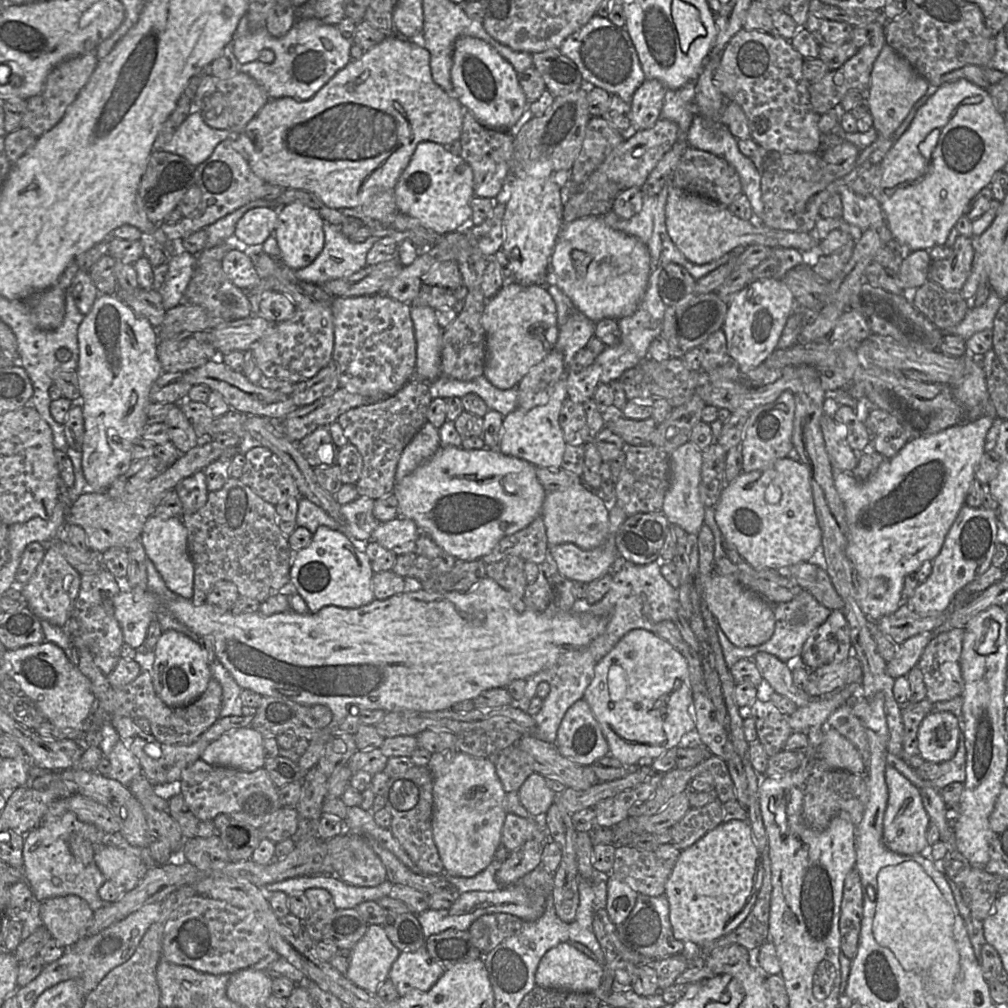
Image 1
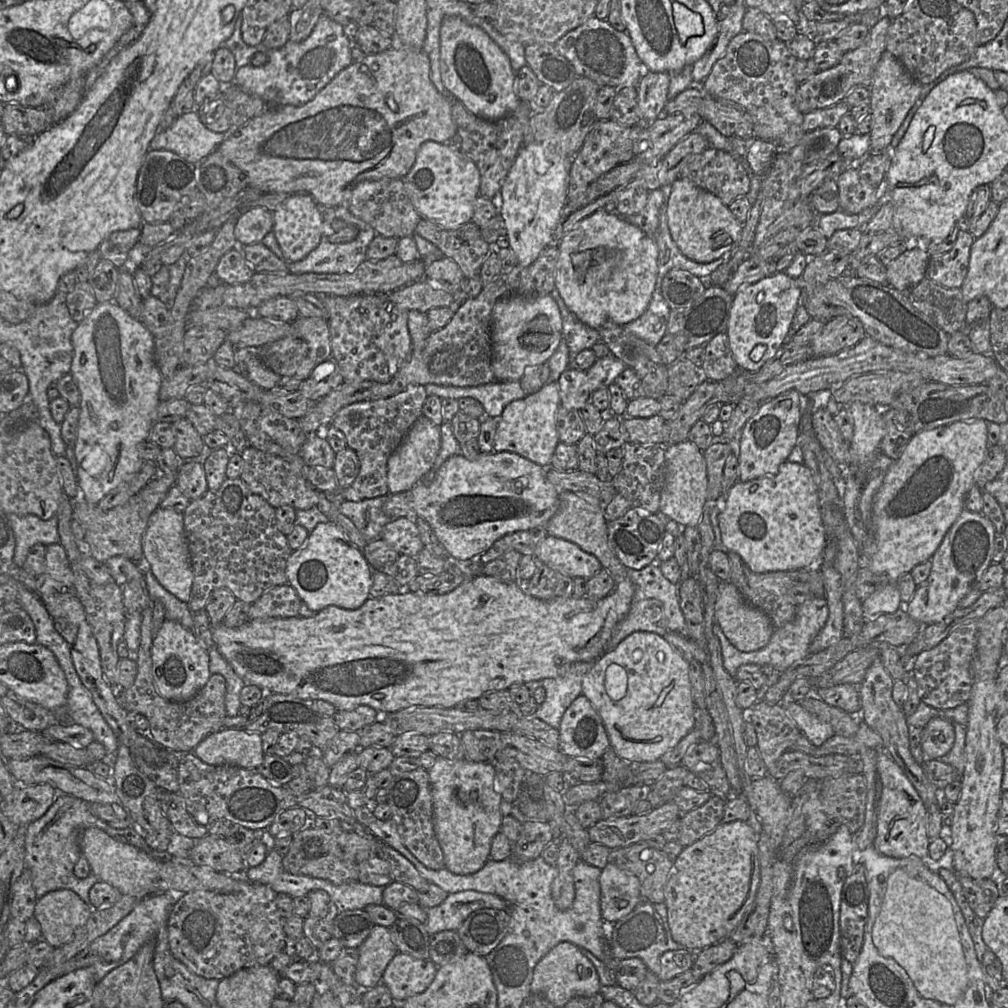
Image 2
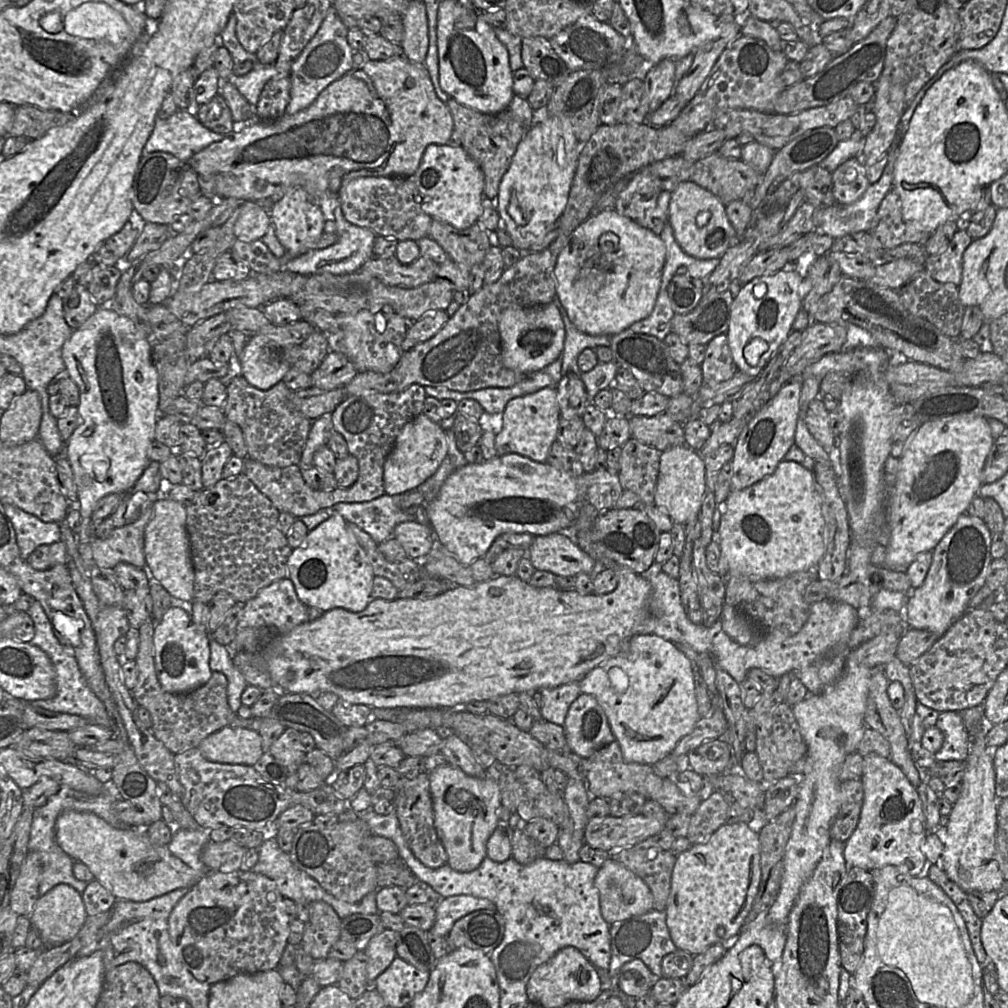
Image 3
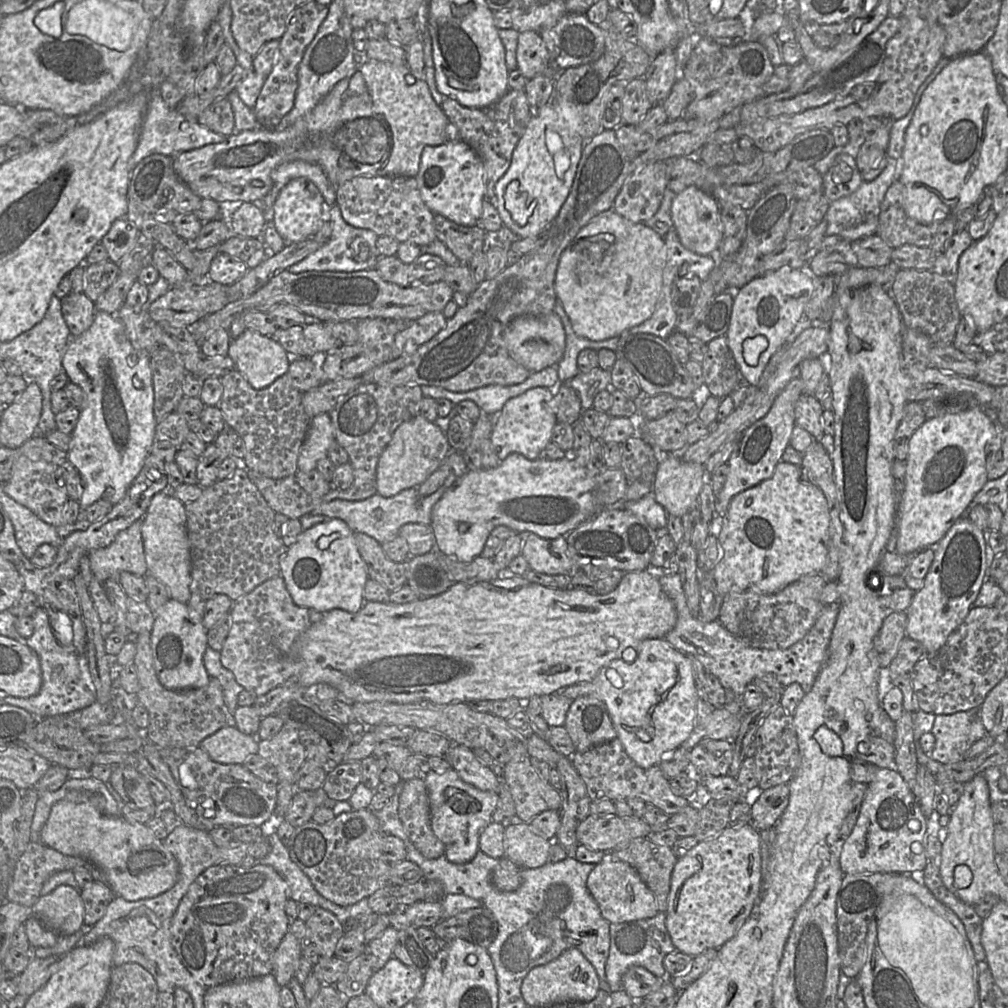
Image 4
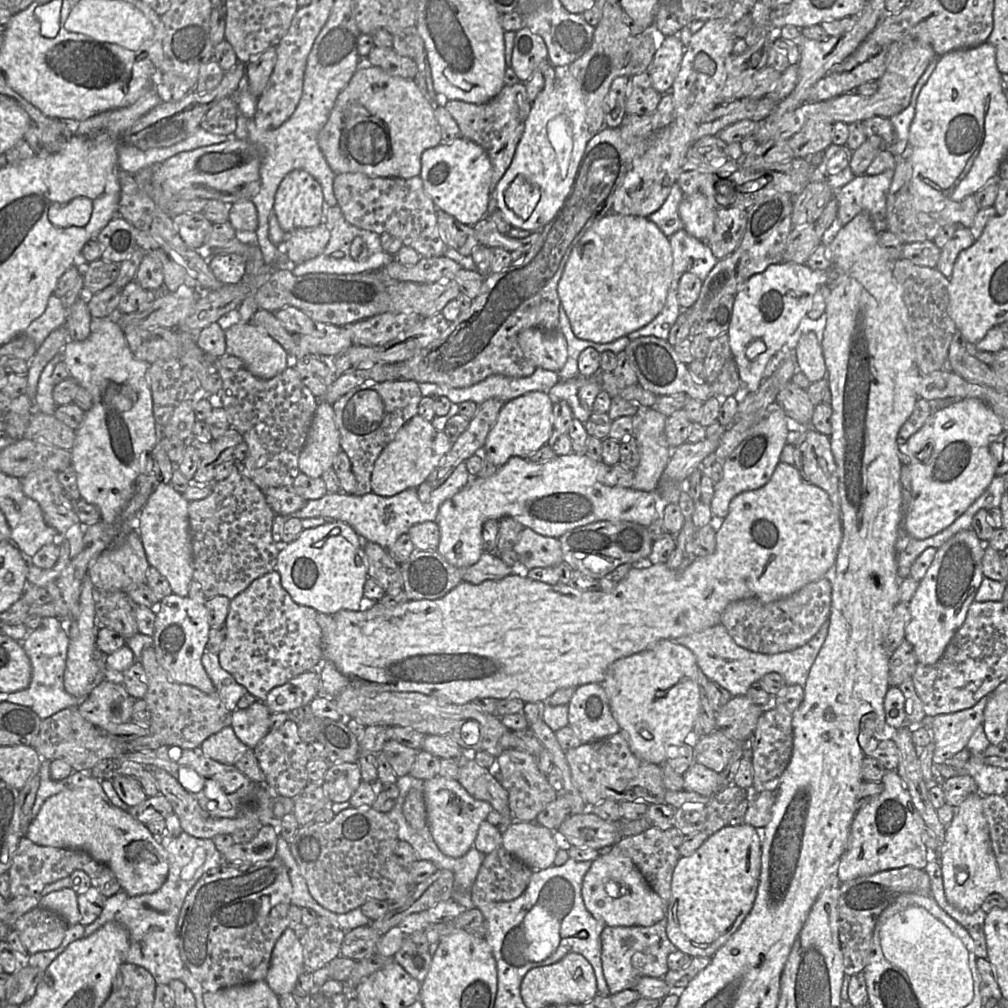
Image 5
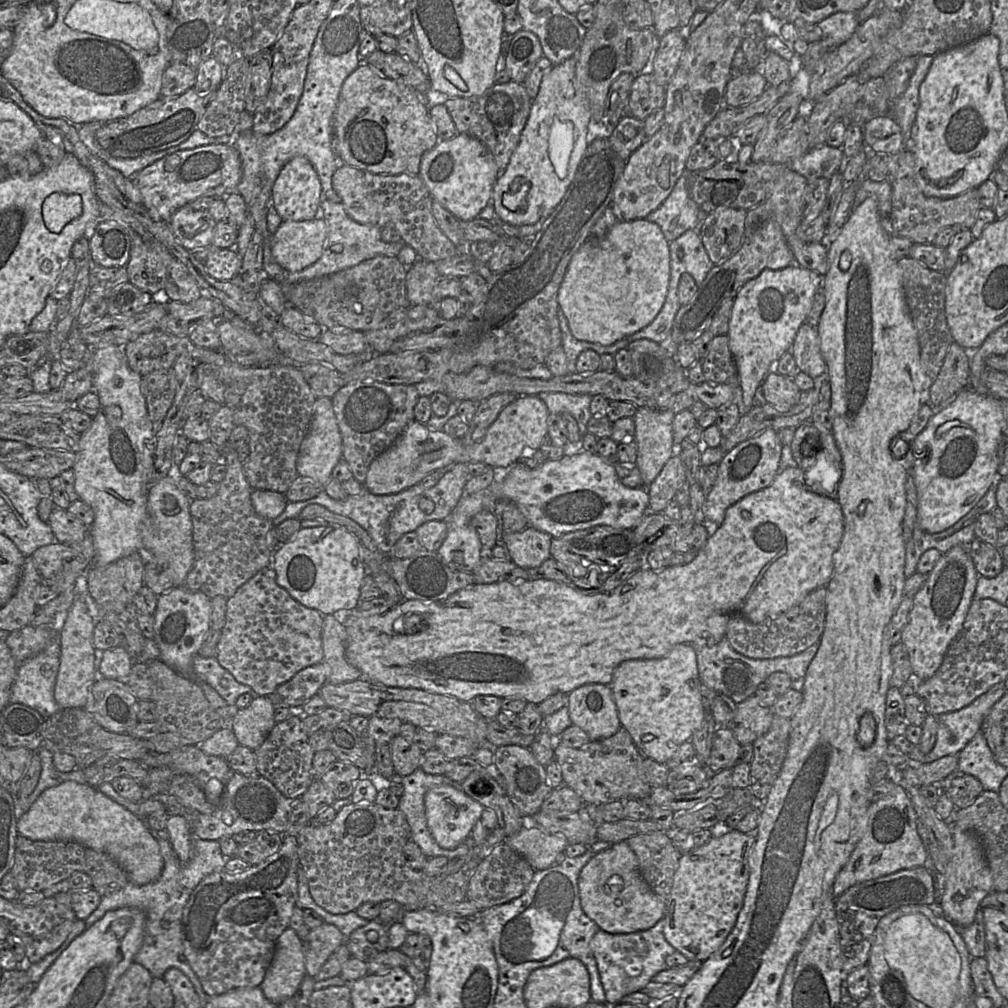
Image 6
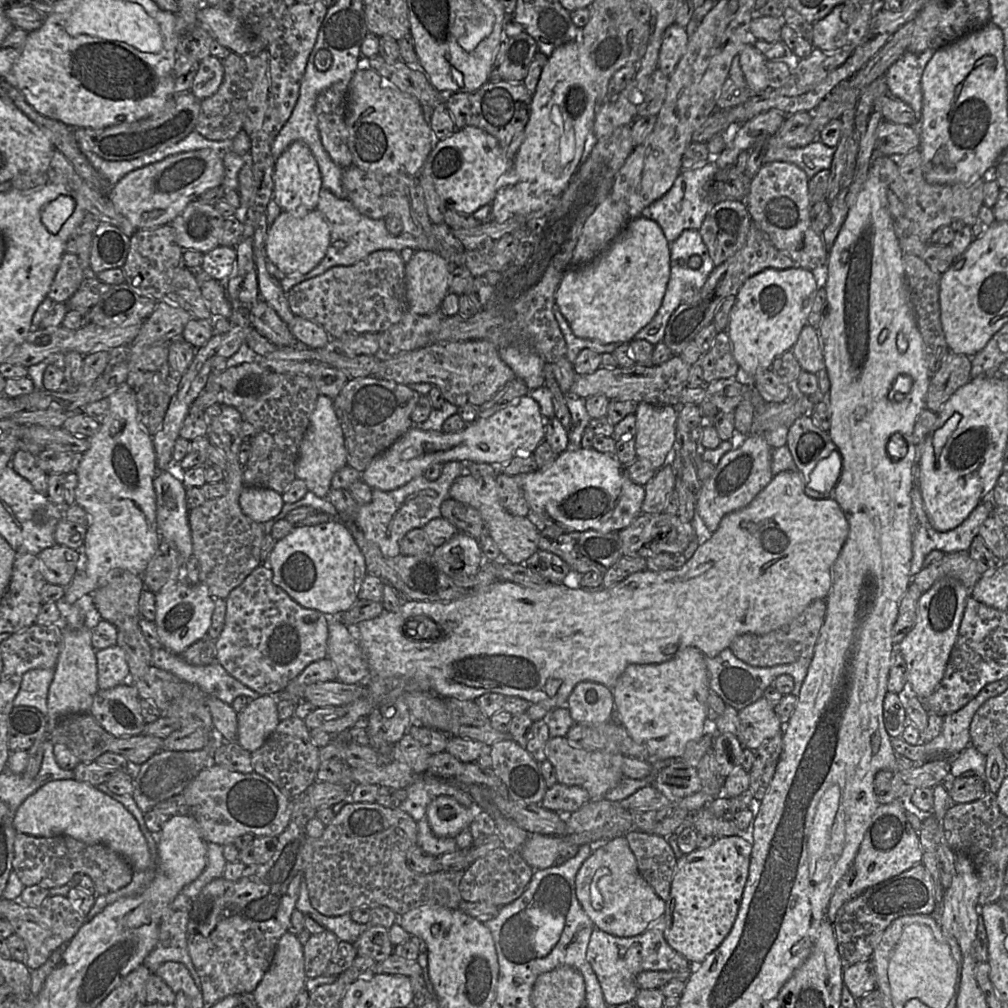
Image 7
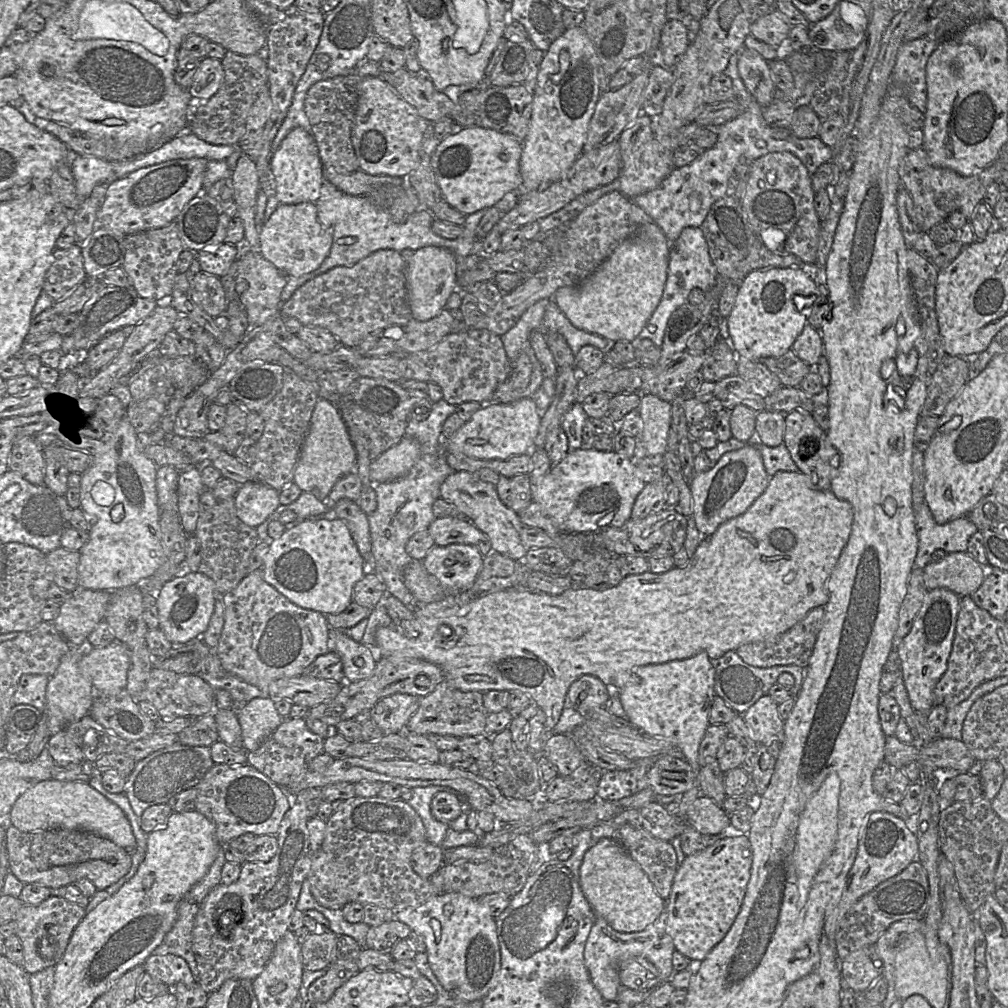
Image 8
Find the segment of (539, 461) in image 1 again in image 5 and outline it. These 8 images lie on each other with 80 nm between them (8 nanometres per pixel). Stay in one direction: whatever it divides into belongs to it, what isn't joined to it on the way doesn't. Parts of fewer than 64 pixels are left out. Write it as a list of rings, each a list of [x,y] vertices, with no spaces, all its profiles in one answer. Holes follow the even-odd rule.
[[[532,391],[504,403],[496,423],[490,430],[481,455],[497,467],[503,466],[511,457],[528,459],[548,443],[554,430],[554,403],[547,392]]]

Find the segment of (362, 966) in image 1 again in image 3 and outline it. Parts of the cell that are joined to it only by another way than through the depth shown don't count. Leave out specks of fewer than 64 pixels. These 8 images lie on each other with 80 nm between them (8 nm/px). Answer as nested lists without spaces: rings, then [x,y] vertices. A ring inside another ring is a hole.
[[[385,928],[371,938],[365,954],[368,957],[367,980],[370,985],[392,963],[396,954],[396,942],[399,932]]]

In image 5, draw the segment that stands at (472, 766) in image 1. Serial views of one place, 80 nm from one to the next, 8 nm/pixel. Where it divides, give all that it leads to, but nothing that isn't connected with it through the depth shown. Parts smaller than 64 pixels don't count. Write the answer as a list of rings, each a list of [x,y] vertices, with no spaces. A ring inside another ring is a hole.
[[[435,776],[424,782],[427,824],[434,842],[449,857],[465,855],[472,847],[481,822],[493,810],[491,804],[473,798],[458,780]]]

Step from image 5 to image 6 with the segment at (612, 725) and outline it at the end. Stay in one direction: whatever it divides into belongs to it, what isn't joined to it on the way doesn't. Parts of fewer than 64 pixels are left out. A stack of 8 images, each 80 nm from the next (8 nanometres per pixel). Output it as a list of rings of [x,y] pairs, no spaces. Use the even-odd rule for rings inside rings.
[[[589,683],[567,694],[572,724],[587,733],[590,741],[614,735],[621,727],[610,685]]]

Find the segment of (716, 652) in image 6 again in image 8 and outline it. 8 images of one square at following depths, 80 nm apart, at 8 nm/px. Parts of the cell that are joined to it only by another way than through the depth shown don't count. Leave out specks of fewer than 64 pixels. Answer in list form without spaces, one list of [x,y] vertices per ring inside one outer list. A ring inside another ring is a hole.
[[[735,650],[726,652],[718,659],[710,658],[710,661],[715,669],[716,695],[742,716],[763,695],[769,693],[770,688],[777,683],[778,677],[782,673],[792,674],[795,678],[794,687],[790,690],[791,696],[799,696],[806,677],[806,669],[797,665],[778,665],[767,668],[749,665],[742,660]]]

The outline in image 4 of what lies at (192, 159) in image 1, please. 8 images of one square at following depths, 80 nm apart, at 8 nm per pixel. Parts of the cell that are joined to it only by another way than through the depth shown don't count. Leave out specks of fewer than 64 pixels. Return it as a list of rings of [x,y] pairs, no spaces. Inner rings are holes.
[[[158,86],[158,88],[151,89],[145,120],[142,124],[136,149],[129,160],[129,168],[133,171],[140,161],[153,154],[175,158],[183,152],[220,143],[225,139],[226,136],[202,126],[197,120],[187,120],[176,108],[167,106],[161,97]]]

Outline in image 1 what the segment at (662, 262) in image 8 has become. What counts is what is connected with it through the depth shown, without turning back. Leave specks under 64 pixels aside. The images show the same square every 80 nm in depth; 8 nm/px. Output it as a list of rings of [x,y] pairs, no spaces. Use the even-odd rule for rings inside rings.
[[[590,215],[563,225],[550,258],[548,284],[555,284],[576,308],[594,322],[604,318],[619,320],[637,310],[648,285],[649,273],[650,254],[645,243],[609,227],[602,217]]]

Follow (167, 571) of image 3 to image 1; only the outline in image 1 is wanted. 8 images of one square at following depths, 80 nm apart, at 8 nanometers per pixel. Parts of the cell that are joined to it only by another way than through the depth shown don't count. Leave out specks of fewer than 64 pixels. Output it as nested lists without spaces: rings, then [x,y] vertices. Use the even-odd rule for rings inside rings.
[[[152,515],[143,527],[141,540],[147,557],[153,562],[166,586],[177,595],[191,599],[194,588],[194,565],[188,552],[187,530],[182,519],[162,519]]]

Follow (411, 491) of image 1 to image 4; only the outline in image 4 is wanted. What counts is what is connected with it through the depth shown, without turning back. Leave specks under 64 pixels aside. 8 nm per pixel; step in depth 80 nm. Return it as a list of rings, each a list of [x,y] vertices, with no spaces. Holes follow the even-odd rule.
[[[511,453],[506,459],[500,461],[499,465],[491,469],[478,469],[478,470],[468,470],[456,483],[454,486],[449,488],[441,497],[441,499],[433,506],[432,509],[432,519],[431,527],[434,531],[437,546],[440,552],[445,555],[454,557],[460,562],[471,562],[476,557],[480,556],[485,546],[485,542],[491,533],[491,531],[497,526],[506,526],[512,529],[516,533],[522,532],[532,532],[541,538],[545,539],[555,539],[559,536],[566,536],[569,532],[575,529],[580,524],[592,518],[598,511],[594,498],[593,490],[595,488],[595,474],[596,471],[593,470],[590,466],[582,466],[577,463],[571,456],[568,454],[566,457],[560,460],[529,460],[519,453]]]

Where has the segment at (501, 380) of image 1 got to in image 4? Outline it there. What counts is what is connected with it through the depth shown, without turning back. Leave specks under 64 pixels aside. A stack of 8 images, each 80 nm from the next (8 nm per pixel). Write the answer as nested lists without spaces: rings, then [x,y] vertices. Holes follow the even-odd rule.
[[[555,312],[545,316],[523,315],[509,324],[505,343],[513,360],[531,372],[537,372],[559,363],[566,348],[566,335],[561,319]]]

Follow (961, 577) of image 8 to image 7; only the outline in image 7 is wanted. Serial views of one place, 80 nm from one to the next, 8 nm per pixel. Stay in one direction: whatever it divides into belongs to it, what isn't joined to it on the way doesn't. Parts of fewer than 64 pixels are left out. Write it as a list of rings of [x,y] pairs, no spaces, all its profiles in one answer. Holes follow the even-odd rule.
[[[951,552],[943,556],[912,577],[912,582],[925,592],[939,579],[949,576],[959,580],[966,588],[972,589],[981,577],[975,561],[968,552]]]

